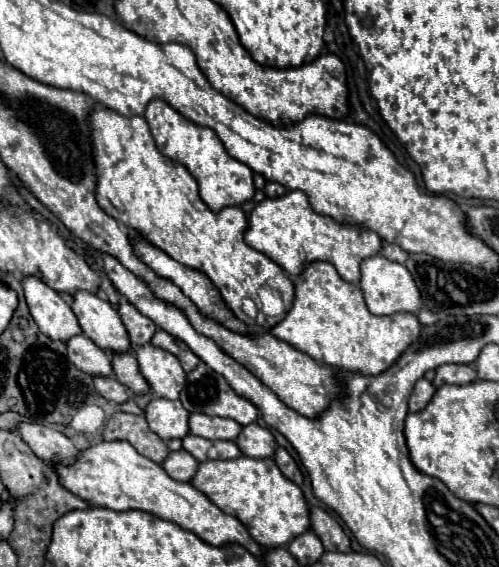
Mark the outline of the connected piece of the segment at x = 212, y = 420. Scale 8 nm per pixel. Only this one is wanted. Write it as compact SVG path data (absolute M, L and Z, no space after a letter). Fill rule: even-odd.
M190 414L190 432L208 440L236 440L242 426L228 418Z

